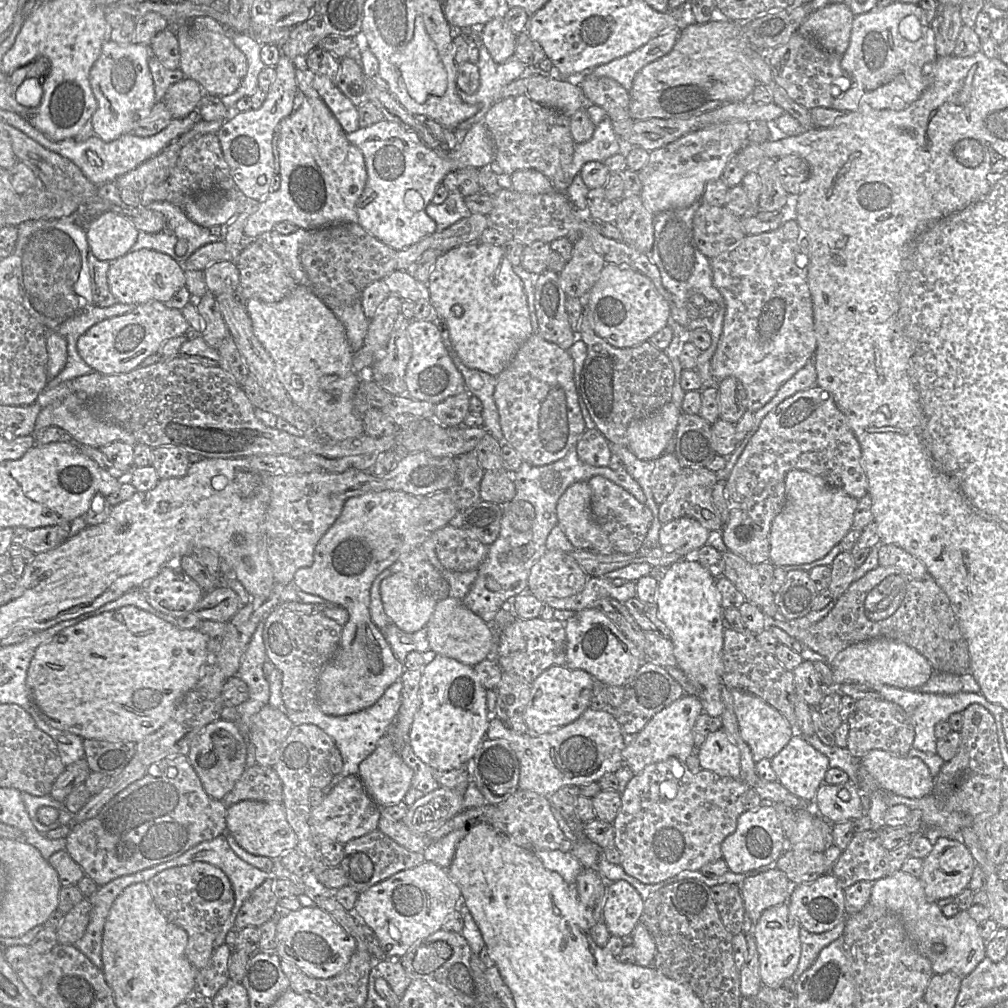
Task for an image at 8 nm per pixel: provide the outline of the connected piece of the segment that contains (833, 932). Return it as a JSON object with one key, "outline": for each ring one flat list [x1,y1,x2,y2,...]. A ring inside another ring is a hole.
{"outline":[[841,921,834,928,823,933,811,933,805,928,800,927,801,954,798,966,790,978,796,982,799,976,813,964,820,951,841,937,844,926,845,921]]}

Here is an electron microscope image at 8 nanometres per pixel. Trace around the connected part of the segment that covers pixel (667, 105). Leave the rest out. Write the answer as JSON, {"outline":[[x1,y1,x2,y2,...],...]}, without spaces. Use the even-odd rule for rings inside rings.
{"outline":[[711,20,704,24,693,23,681,29,672,50,663,57,644,66,635,75,632,88,629,91,629,111,631,118,634,121,641,121,652,118,686,120,714,110,724,104,748,101,755,86,759,84,748,68,748,60,745,56,745,50,748,47,751,47,751,45,749,44,746,34,744,33,743,28,739,22,734,22,731,20]]}

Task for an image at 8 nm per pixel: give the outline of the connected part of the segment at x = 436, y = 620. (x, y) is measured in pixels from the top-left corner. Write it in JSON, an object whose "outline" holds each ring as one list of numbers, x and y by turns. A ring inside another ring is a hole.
{"outline":[[447,597,437,601,427,625,430,652,455,659,473,667,482,660,496,660,496,643,489,624,468,609,462,599]]}

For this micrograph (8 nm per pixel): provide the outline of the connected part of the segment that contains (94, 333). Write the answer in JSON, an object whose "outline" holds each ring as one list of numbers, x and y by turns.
{"outline":[[148,301,137,305,126,314,105,319,91,326,78,338,76,346,79,355,94,371,111,375,127,373,139,367,142,361,154,354,166,340,184,335,189,328,188,322,179,309,168,308,159,301]]}

